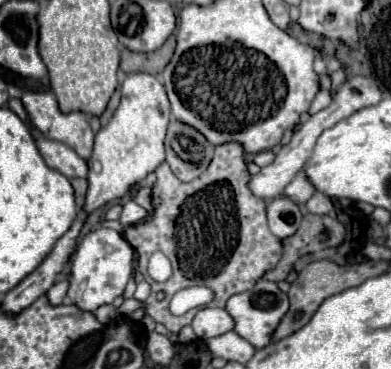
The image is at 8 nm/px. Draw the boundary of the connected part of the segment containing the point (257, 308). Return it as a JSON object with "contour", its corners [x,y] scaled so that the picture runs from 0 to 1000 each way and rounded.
{"contour":[[[660,759],[645,786],[593,802],[583,813],[583,824],[578,824],[578,840],[604,873],[598,900],[614,905],[624,921],[634,921],[650,943],[675,943],[675,938],[685,938],[696,927],[696,905],[701,905],[706,883],[716,878],[716,862],[726,862],[726,851],[737,846],[737,829],[742,829],[737,797],[726,797],[691,759]]]}

